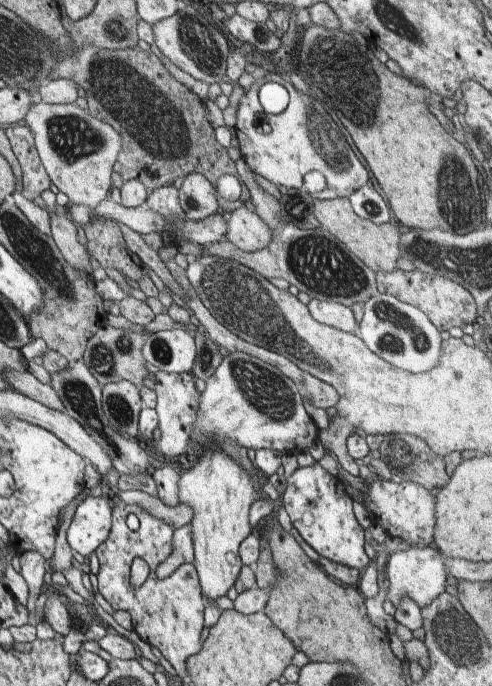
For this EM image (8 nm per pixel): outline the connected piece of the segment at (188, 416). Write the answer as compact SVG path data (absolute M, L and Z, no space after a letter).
M166 371L156 372L151 375L155 381L157 394L157 405L155 411L158 414L158 430L160 438L154 440L151 445L146 444L148 449L159 452L165 458L176 458L186 452L186 446L189 446L190 436L194 430L194 420L198 416L198 408L201 393L196 389L195 376L192 372L168 373Z

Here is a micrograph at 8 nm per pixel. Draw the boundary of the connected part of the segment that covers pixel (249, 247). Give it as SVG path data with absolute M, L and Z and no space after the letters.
M242 205L232 211L228 218L228 232L224 241L246 252L256 252L266 248L272 242L272 230L257 211L249 210Z

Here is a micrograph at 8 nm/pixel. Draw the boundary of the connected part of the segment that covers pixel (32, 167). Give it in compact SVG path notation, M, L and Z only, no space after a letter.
M20 123L8 126L5 133L20 162L23 178L21 193L26 200L33 201L51 185L50 177L39 158L33 132L25 123Z

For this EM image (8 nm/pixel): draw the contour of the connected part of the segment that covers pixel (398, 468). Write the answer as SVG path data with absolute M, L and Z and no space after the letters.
M402 433L385 435L379 451L380 460L384 460L391 473L403 481L413 481L431 490L446 486L450 480L444 459L436 456L416 436Z

